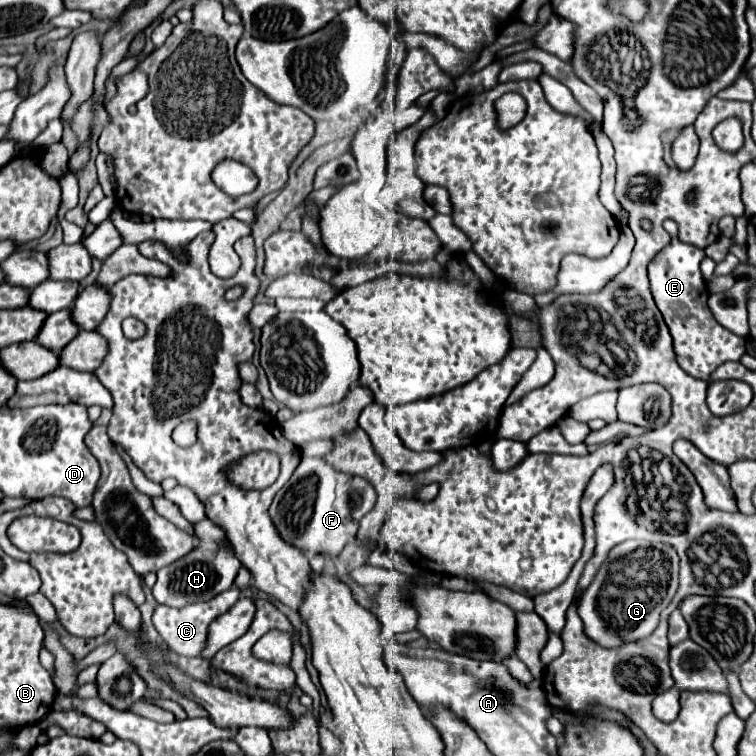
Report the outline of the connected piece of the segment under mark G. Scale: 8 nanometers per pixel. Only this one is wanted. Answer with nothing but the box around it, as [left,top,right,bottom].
[579,540,679,648]

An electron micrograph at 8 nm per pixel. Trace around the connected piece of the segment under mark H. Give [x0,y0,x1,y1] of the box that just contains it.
[151,518,241,608]

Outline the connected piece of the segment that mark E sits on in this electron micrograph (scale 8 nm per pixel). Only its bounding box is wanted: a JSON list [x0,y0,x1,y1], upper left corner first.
[649,238,745,380]

